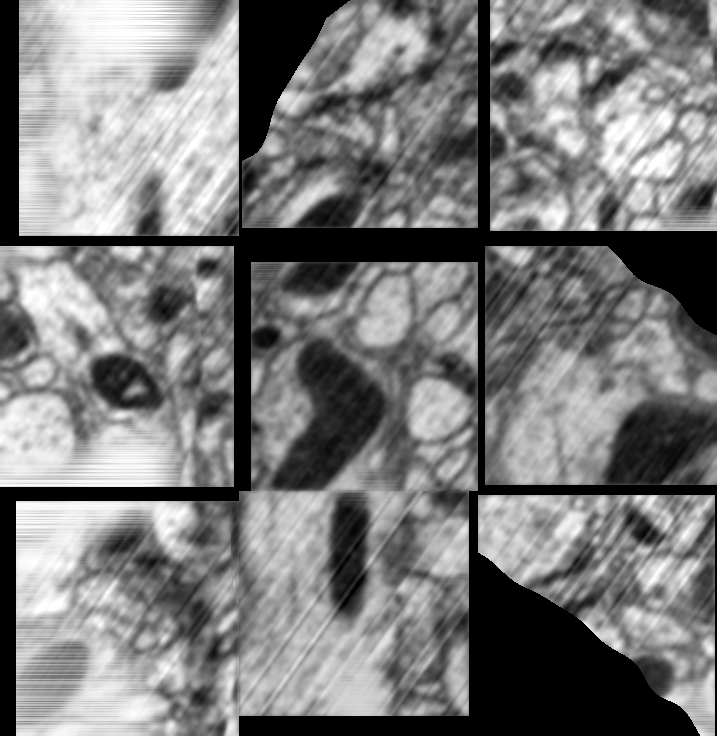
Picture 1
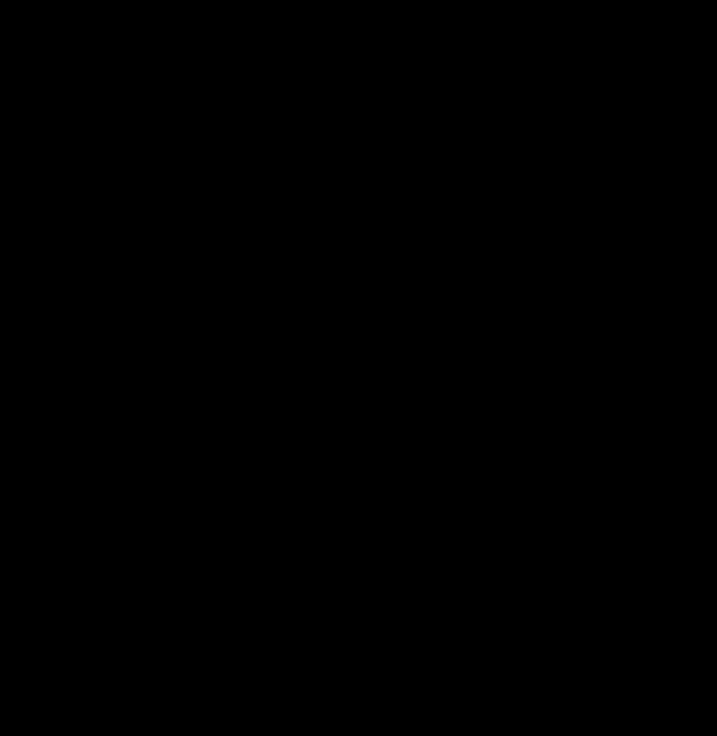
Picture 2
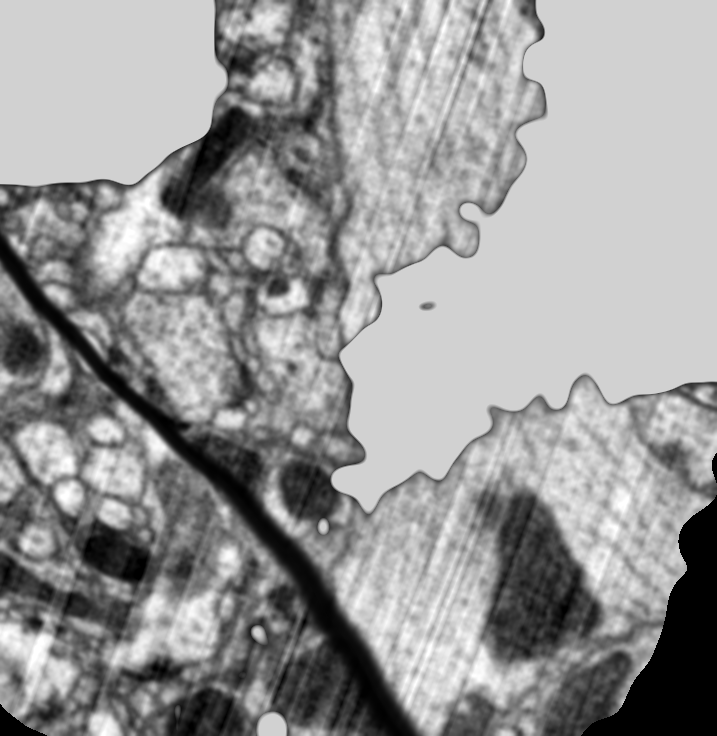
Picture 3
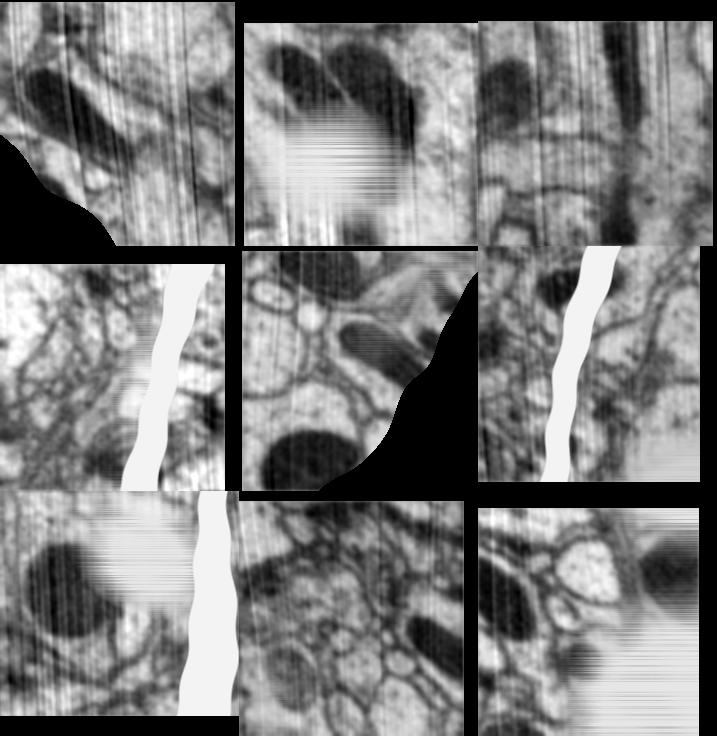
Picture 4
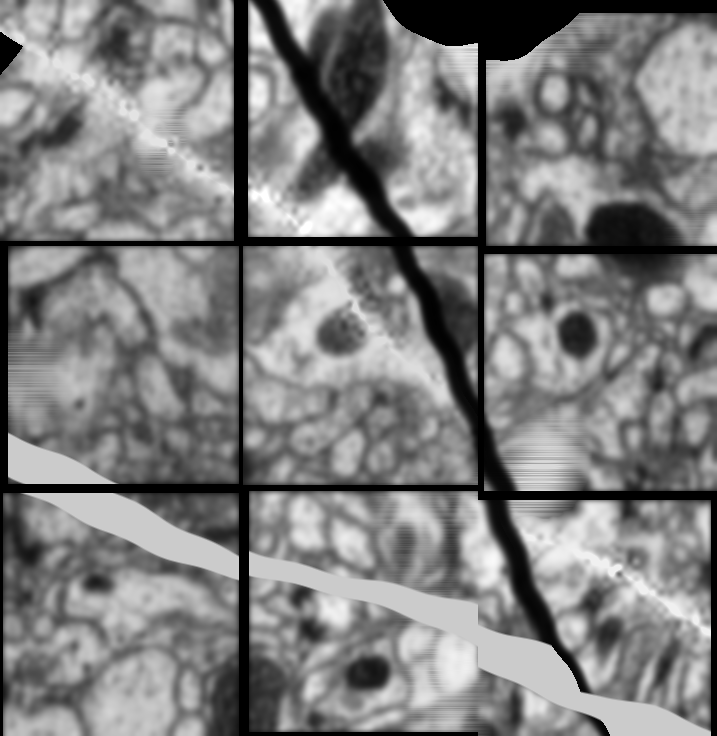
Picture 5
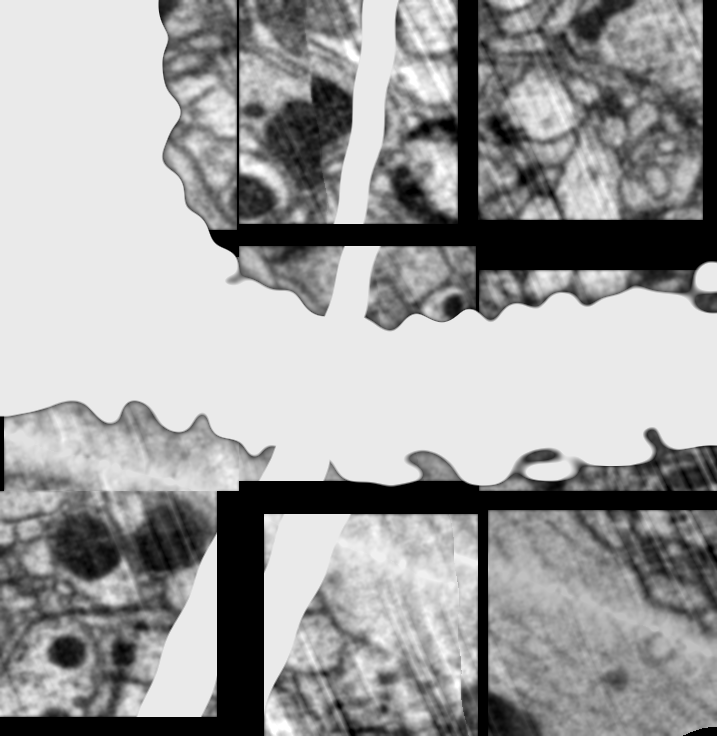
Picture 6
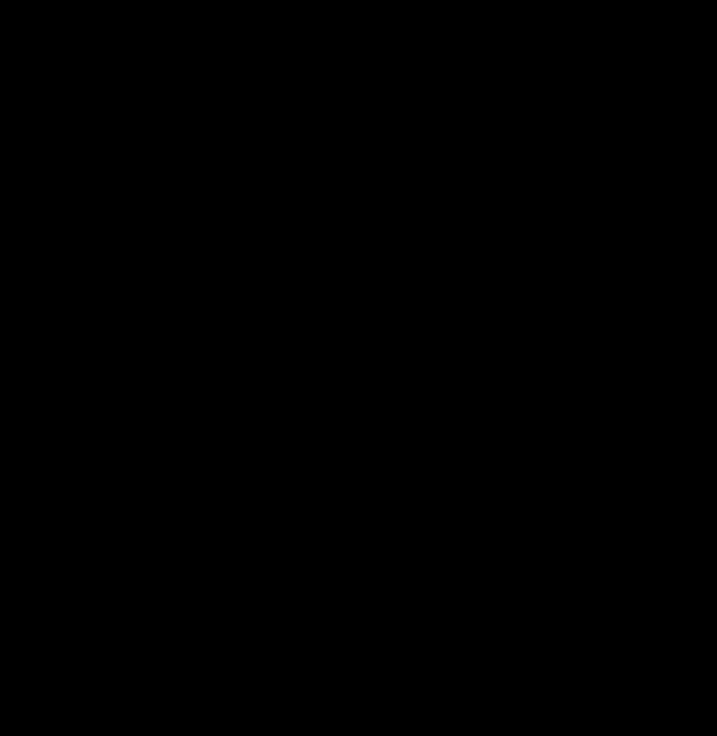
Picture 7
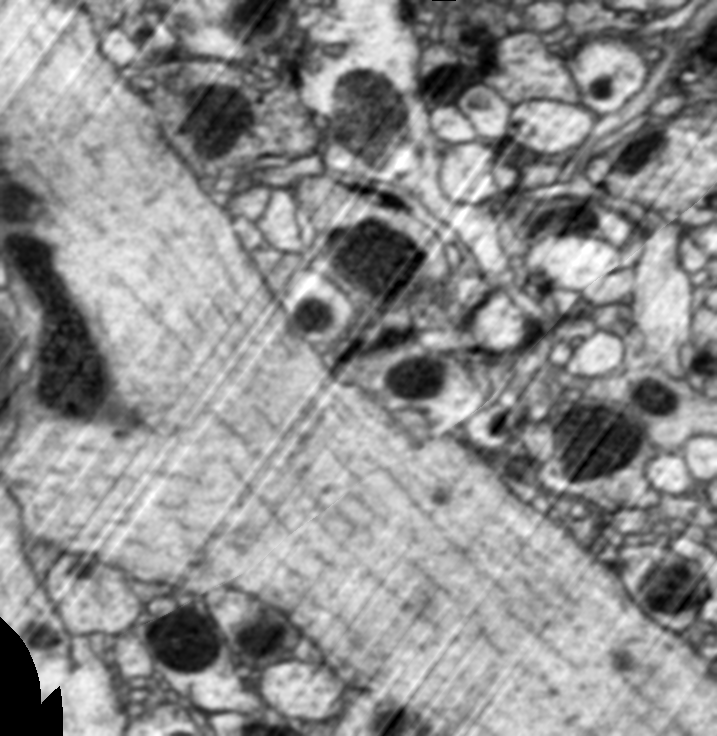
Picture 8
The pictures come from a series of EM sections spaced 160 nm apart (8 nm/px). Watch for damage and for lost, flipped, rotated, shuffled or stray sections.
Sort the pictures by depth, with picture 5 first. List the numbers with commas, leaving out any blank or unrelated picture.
5, 4, 1, 3, 6, 8

